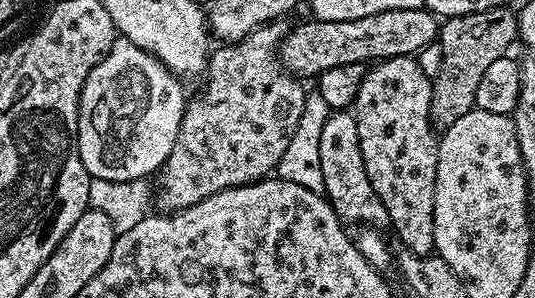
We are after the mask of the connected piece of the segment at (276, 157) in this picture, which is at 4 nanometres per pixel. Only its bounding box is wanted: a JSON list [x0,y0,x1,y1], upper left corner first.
[155,21,307,212]

